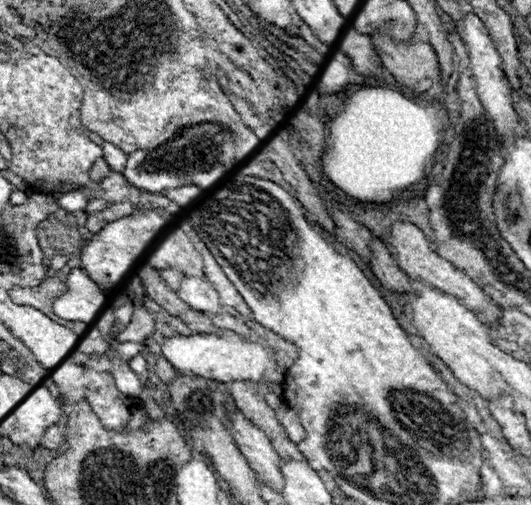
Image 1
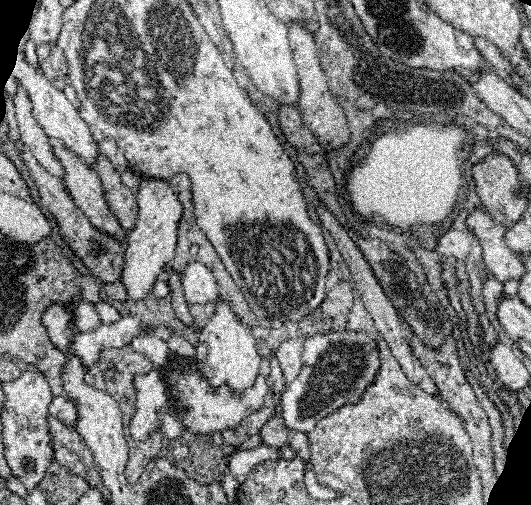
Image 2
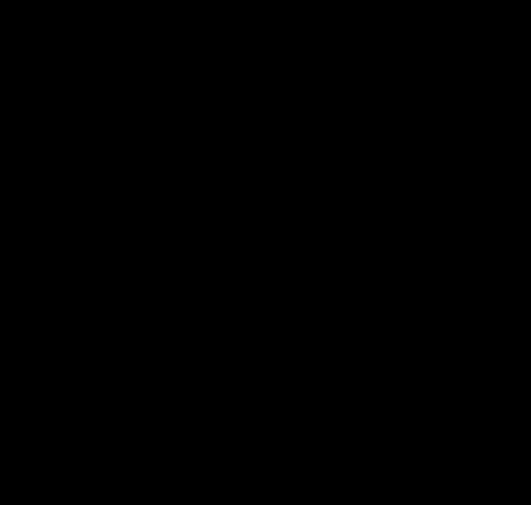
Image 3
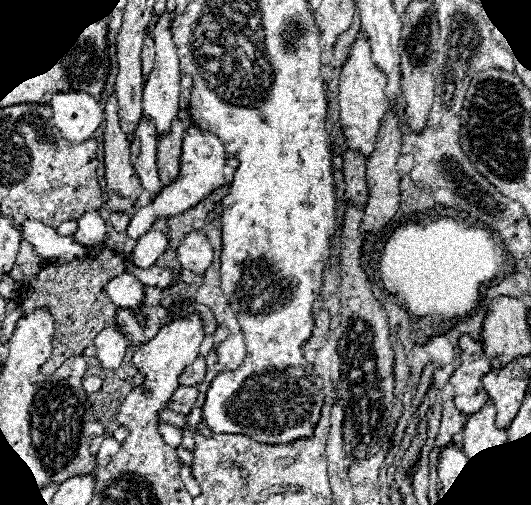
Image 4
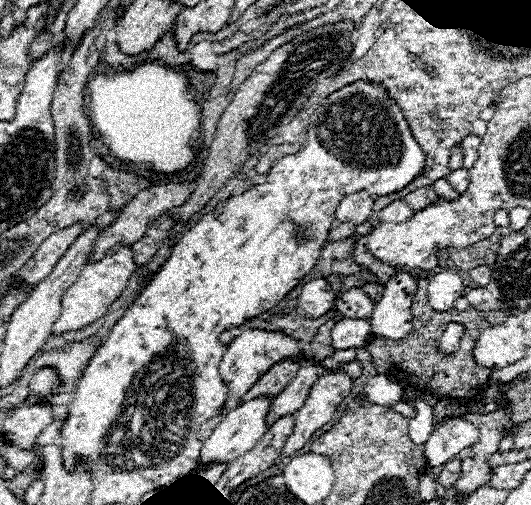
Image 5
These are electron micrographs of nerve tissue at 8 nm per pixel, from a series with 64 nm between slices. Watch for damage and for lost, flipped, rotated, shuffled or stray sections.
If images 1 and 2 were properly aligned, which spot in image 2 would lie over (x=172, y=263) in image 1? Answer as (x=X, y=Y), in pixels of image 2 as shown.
(x=214, y=315)

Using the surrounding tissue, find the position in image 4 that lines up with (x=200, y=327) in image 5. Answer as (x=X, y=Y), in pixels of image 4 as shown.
(x=260, y=154)

